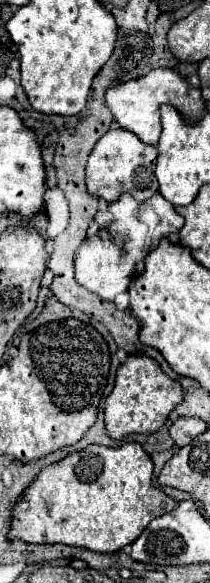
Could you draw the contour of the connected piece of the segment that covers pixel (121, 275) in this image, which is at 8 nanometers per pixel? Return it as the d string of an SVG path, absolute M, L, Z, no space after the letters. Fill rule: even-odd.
M160 193L152 195L144 203L136 203L132 195L122 195L116 203L108 203L108 209L98 211L94 215L94 223L96 231L86 237L86 241L74 255L76 281L88 291L98 293L102 299L112 301L118 293L126 291L134 275L144 269L144 257L148 255L148 251L152 251L170 233L182 229L184 217L176 213L172 203L168 203ZM140 211L146 211L148 219L158 219L158 223L154 223L154 227L150 229L148 223L140 219Z

